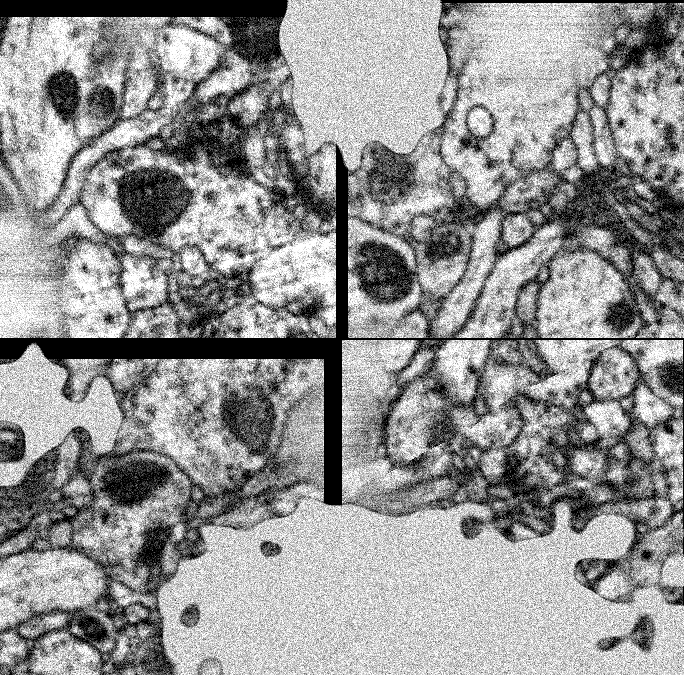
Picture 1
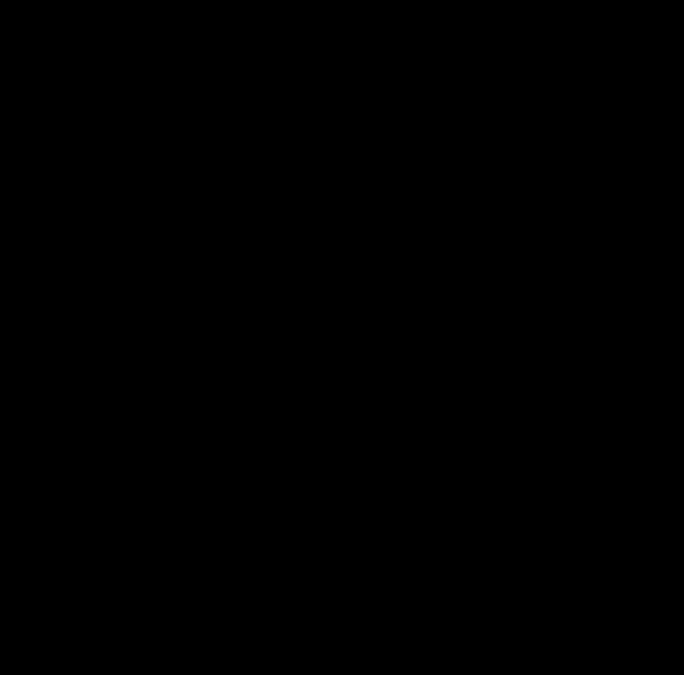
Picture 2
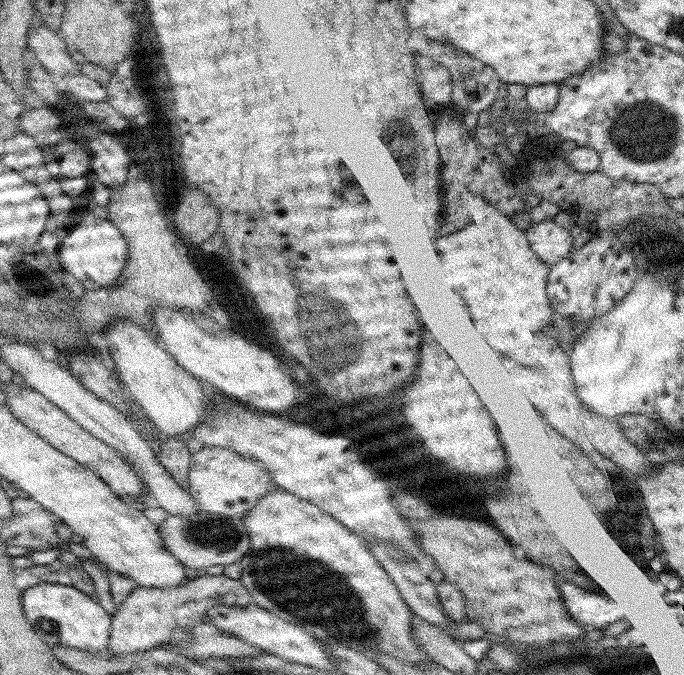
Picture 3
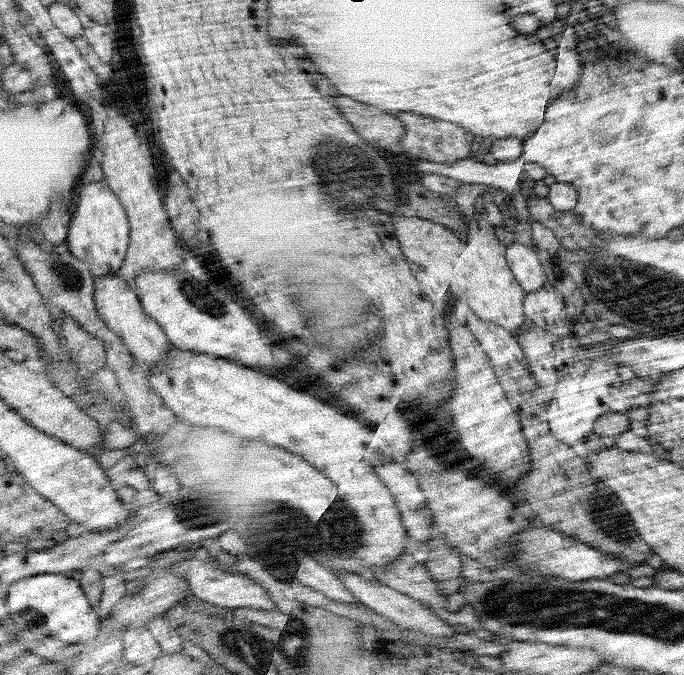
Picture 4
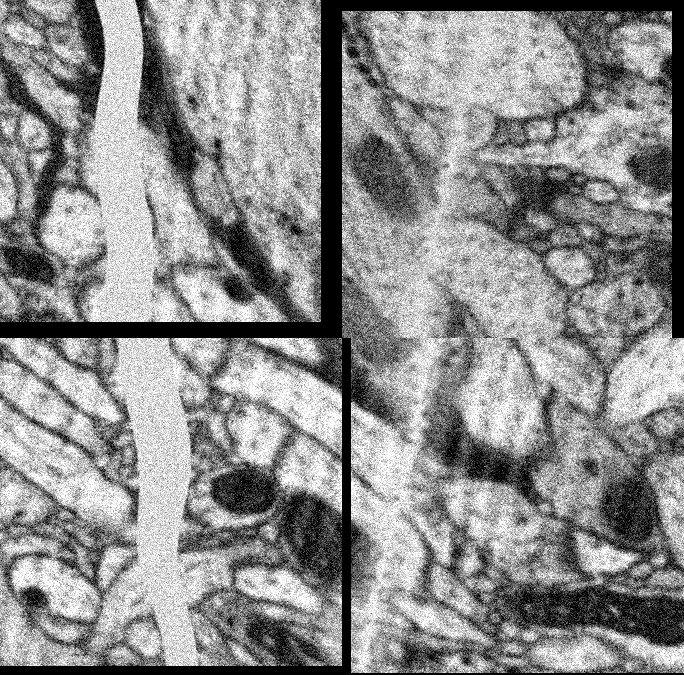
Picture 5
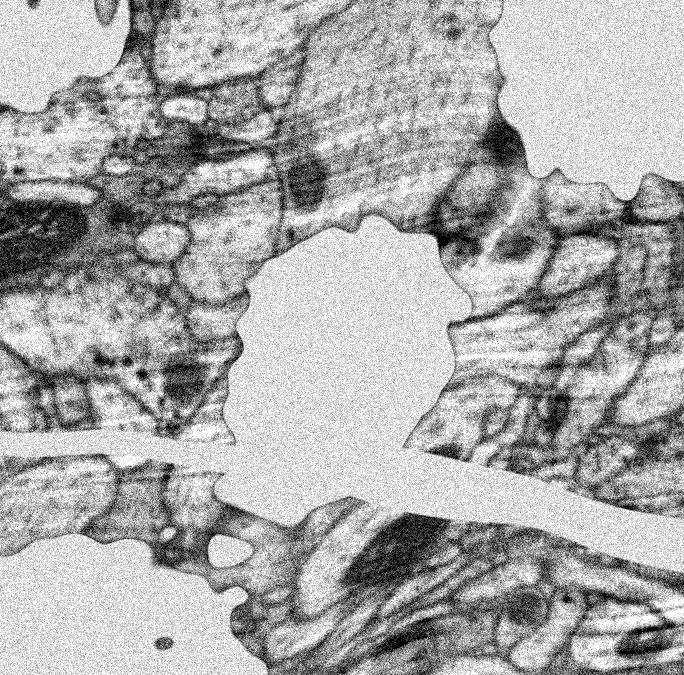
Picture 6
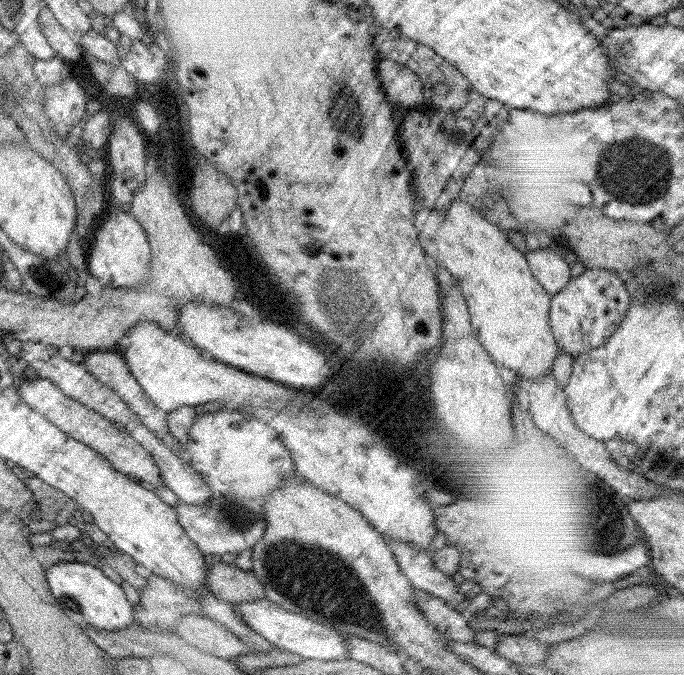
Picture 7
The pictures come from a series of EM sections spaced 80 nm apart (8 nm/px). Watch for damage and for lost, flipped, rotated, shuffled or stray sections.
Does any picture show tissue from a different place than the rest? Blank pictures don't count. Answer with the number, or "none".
1

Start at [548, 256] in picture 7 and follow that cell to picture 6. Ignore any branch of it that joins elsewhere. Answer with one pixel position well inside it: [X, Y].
[161, 243]

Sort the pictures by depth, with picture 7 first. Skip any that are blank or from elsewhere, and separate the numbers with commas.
7, 3, 5, 4, 6

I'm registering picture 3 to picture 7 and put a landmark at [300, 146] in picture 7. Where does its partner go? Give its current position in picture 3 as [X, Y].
[298, 180]

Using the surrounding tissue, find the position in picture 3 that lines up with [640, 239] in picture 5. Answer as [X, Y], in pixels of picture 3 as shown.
[610, 208]

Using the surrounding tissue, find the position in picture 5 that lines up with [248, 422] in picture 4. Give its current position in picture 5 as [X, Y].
[282, 404]

